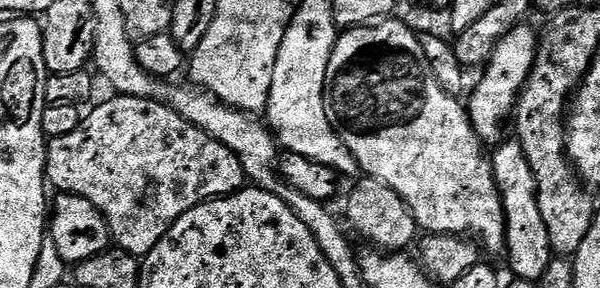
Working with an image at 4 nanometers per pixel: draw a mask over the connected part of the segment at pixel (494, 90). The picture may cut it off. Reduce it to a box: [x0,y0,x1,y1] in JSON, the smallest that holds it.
[465,25,537,145]

